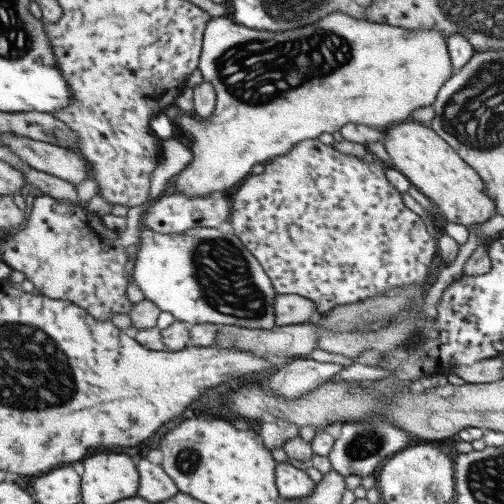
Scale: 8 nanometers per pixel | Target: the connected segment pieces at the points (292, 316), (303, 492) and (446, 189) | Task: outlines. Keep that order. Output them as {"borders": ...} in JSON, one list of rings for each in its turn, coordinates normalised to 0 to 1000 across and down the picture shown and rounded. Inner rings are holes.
{"borders":[[[[589,583],[548,585],[546,647],[611,641],[631,625],[627,601]]],[[[565,917],[546,925],[546,958],[560,990],[609,986],[625,966],[611,940]]],[[[794,242],[762,258],[758,286],[794,339],[817,367],[861,401],[889,442],[929,450],[956,444],[984,427],[984,403],[966,387],[958,353],[897,296],[849,246]]]]}

